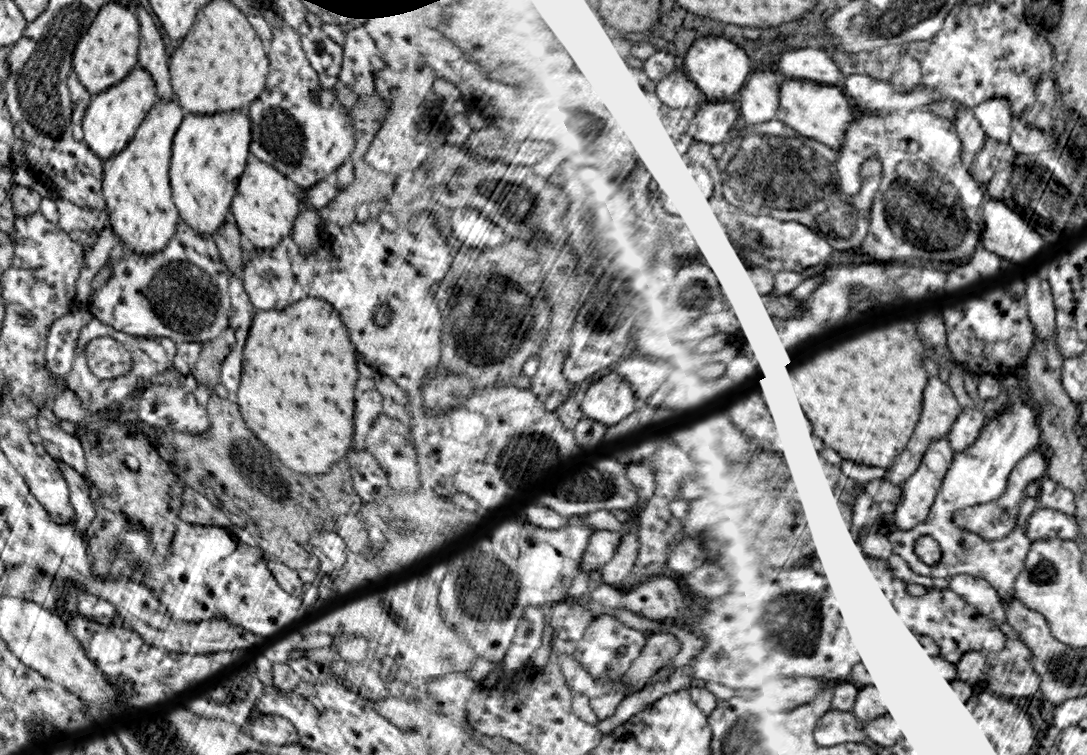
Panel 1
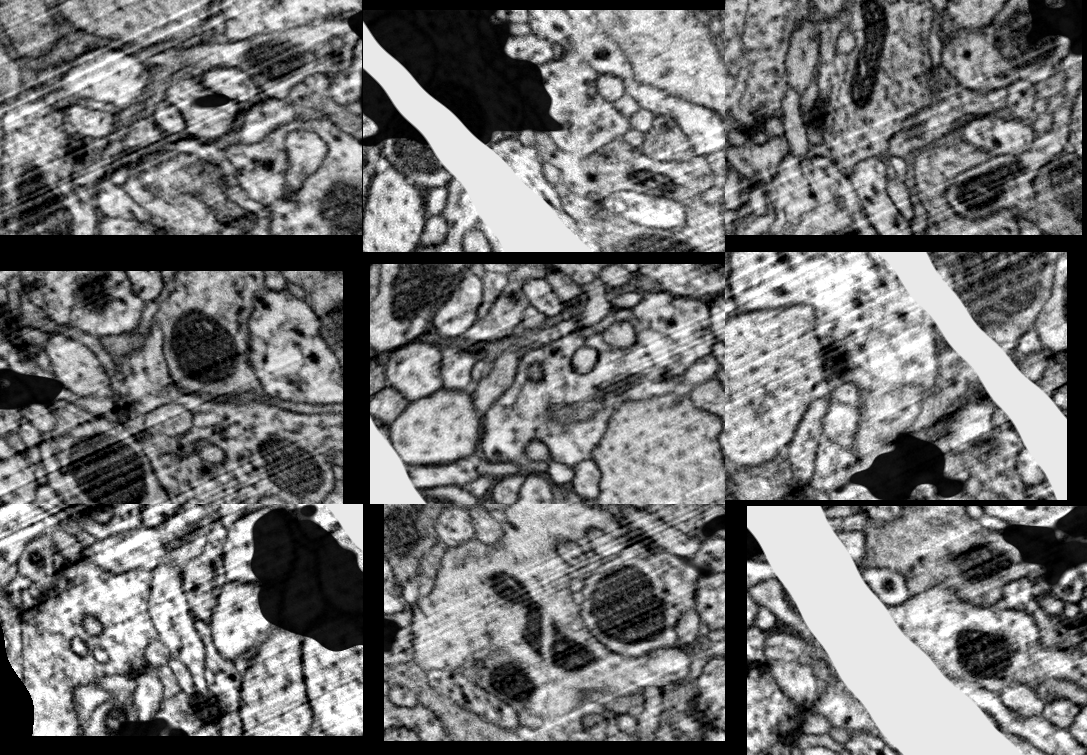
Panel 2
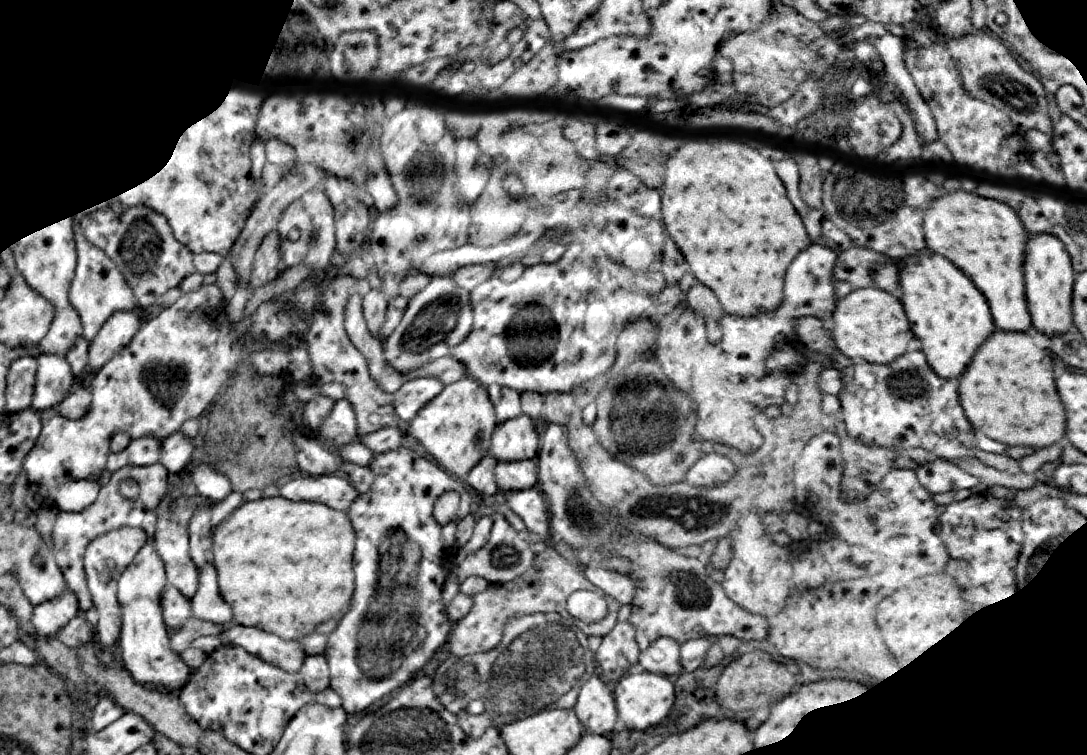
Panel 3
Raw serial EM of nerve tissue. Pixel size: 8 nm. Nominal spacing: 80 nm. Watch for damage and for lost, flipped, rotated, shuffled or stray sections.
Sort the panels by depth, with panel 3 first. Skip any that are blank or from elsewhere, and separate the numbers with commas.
3, 1, 2

